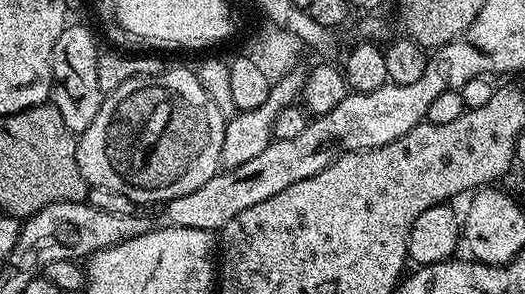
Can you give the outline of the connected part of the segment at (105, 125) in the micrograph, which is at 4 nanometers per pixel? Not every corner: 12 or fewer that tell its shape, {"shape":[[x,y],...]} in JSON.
{"shape":[[192,70],[129,79],[75,142],[88,186],[166,203],[220,172]]}

